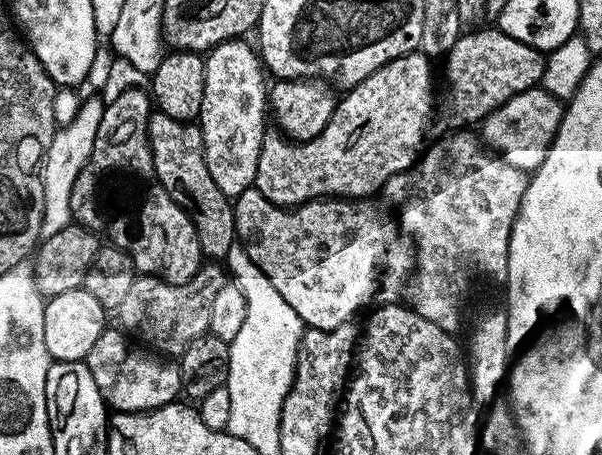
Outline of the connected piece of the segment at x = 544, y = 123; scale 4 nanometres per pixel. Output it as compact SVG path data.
M535 88L511 96L500 108L496 108L480 123L480 138L497 157L503 158L517 170L533 172L550 151L552 140L562 119L563 103L546 90Z

